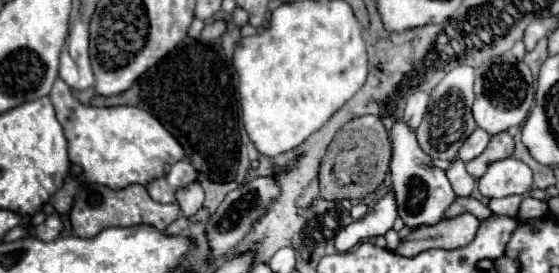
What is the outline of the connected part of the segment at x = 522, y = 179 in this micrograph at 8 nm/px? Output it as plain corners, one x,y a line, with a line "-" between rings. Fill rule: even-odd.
516,158
500,160
488,166
488,172
478,180
478,190
486,198
528,194
532,190
532,170

